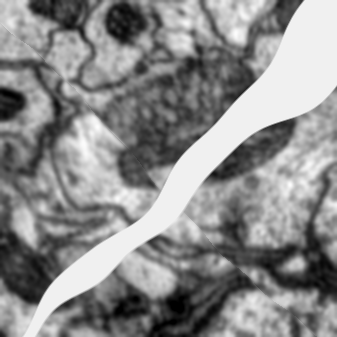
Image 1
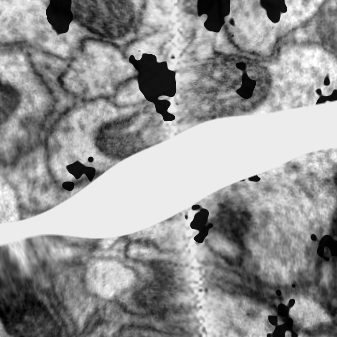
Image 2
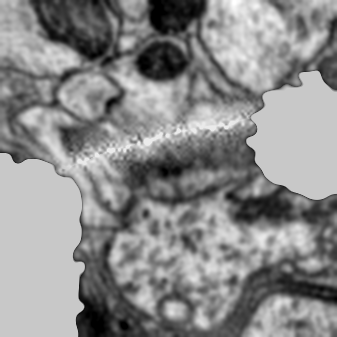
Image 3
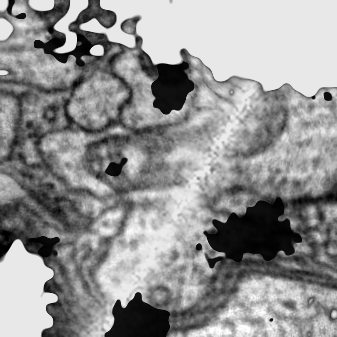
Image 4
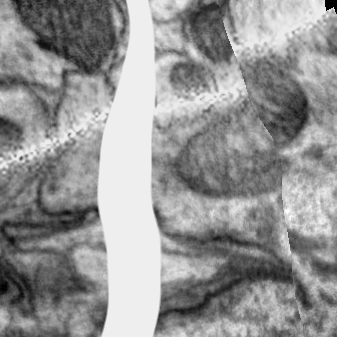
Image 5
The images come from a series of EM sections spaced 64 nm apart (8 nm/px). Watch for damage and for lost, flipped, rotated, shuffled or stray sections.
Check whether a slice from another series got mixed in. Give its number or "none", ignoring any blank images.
none

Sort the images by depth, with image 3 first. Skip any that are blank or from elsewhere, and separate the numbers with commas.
3, 4, 2, 1, 5

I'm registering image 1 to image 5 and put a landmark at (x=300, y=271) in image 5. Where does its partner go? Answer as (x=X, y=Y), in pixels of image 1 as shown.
(x=269, y=287)

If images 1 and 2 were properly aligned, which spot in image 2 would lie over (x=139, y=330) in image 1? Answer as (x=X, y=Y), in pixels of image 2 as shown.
(x=97, y=333)

